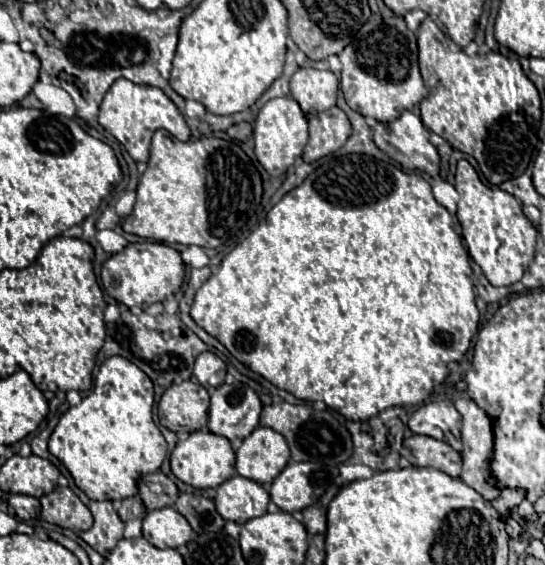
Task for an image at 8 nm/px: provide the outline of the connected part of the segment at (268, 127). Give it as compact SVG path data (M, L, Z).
M278 97L270 99L258 113L256 123L254 123L254 151L262 167L274 175L280 177L286 173L286 169L296 161L296 157L302 155L302 149L308 141L308 121L298 105L296 99L288 97Z

